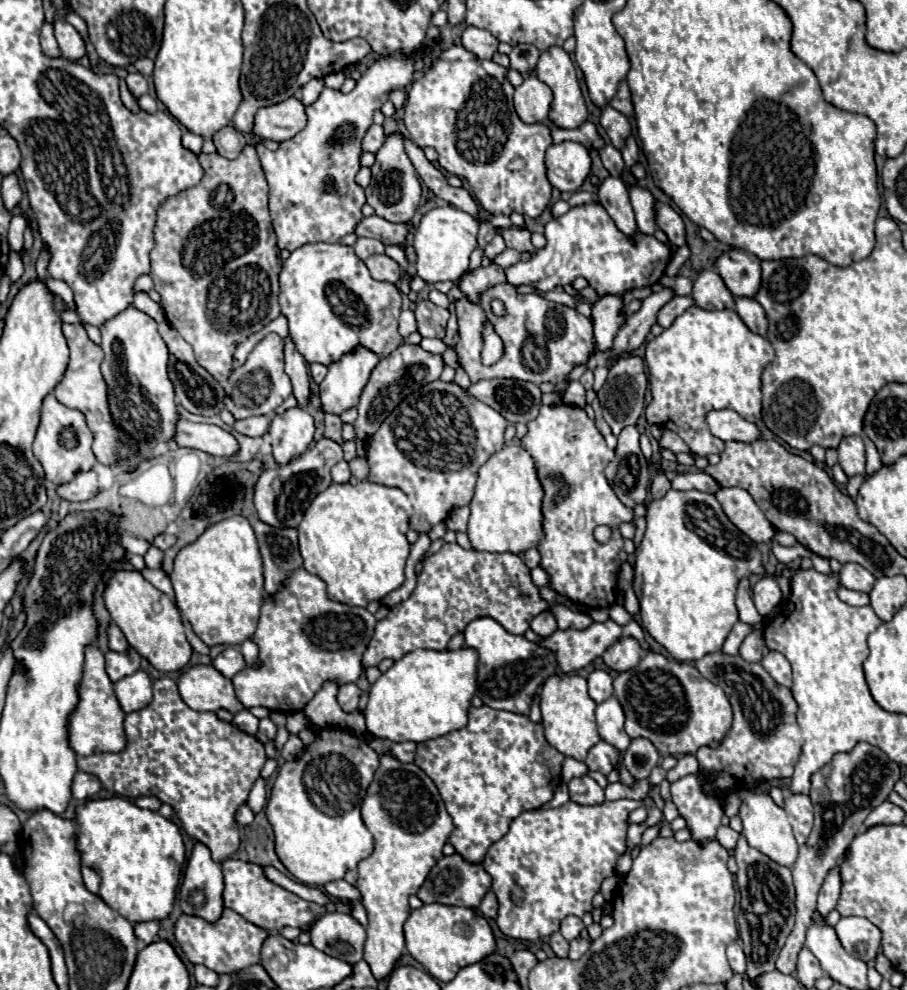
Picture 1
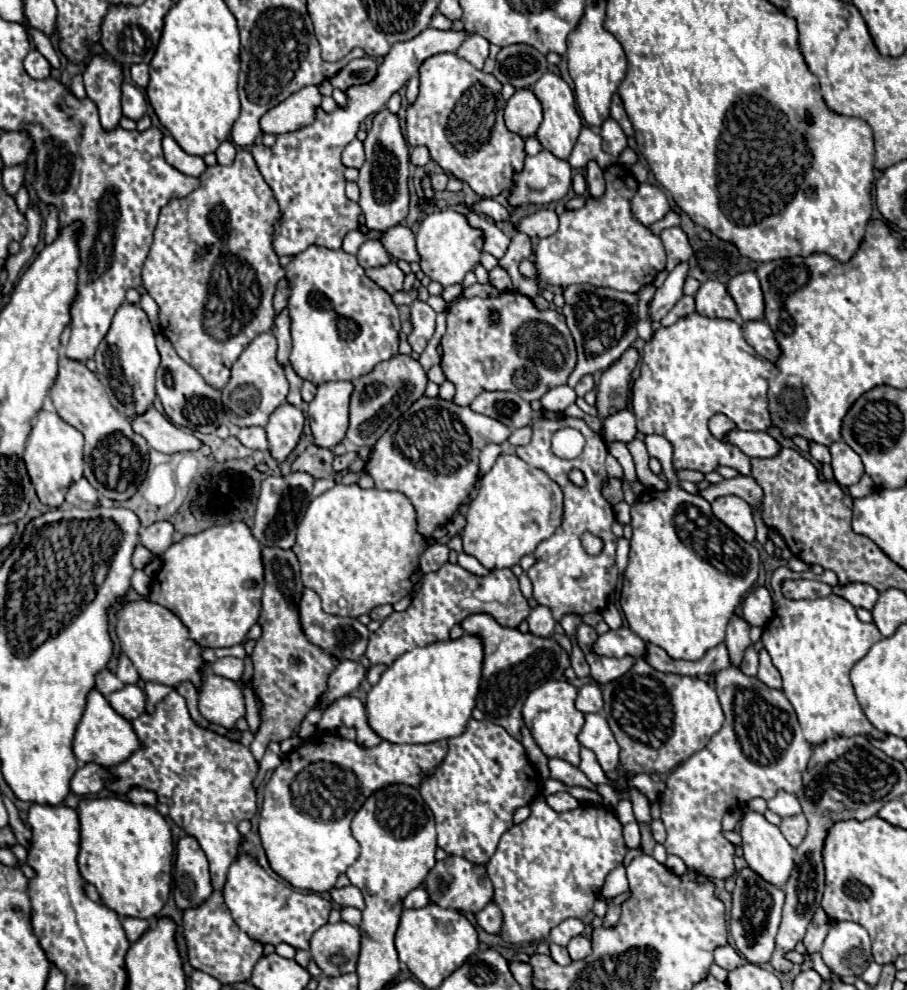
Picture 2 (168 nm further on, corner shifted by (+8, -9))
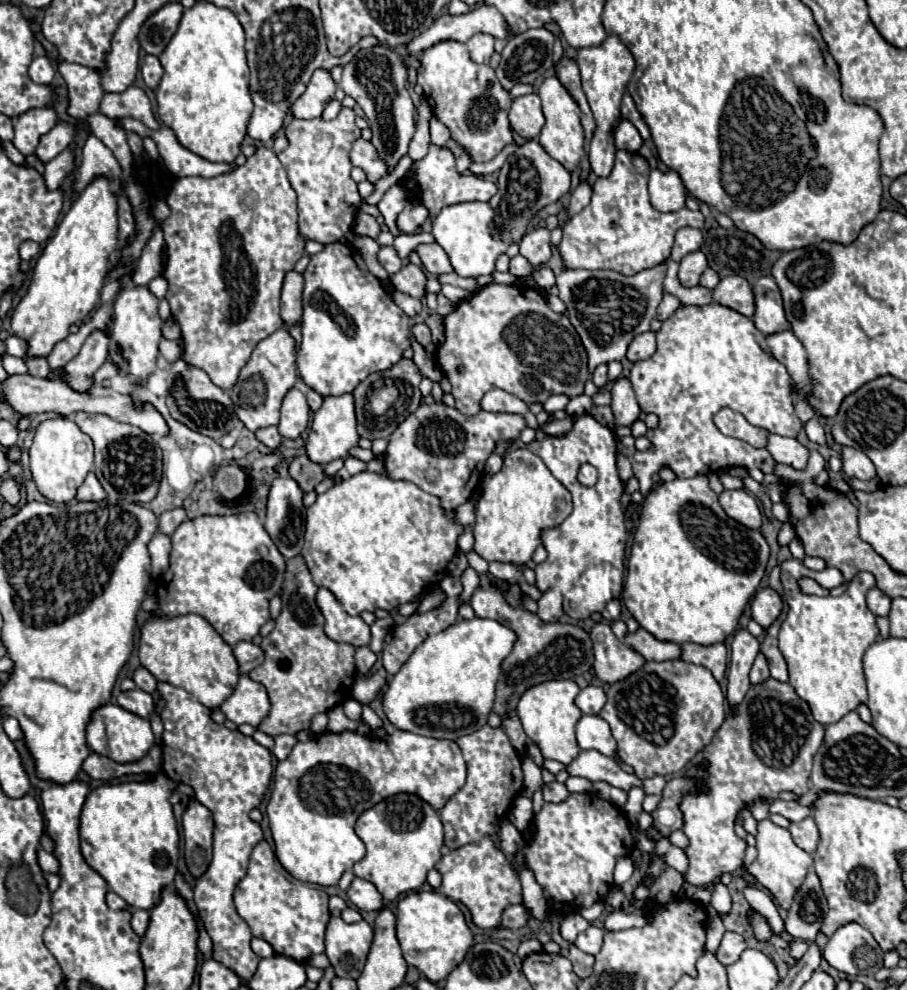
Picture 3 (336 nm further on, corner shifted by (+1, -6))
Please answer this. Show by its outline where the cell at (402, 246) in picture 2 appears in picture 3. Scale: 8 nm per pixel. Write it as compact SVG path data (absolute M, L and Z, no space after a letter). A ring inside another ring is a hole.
M431 243L431 245L419 245L417 247L417 253L425 265L425 269L429 273L435 273L435 275L443 275L443 273L453 273L453 267L449 263L449 257L447 253L437 245L437 243Z

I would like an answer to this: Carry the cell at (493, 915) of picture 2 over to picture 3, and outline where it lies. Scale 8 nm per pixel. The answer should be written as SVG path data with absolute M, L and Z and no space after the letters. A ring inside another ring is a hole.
M509 905L505 911L503 911L503 917L501 917L501 925L503 927L509 927L509 929L521 929L527 925L529 921L529 915L527 915L527 907L525 905Z

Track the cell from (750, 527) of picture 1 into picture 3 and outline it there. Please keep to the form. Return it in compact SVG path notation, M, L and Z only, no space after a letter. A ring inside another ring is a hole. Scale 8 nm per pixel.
M723 491L719 495L719 503L731 519L743 523L745 527L751 527L751 529L761 527L763 515L761 515L759 503L747 491Z

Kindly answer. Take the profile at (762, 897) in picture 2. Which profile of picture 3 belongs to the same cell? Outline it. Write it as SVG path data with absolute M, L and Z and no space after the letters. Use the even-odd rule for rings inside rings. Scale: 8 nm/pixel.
M751 911L751 913L749 913L749 923L751 923L751 927L753 927L757 939L761 939L761 941L769 939L769 935L771 935L771 927L769 927L769 923L765 921L765 917L761 917L759 913Z

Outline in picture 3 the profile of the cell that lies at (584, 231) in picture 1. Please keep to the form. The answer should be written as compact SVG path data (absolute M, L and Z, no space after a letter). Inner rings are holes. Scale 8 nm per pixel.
M617 151L615 167L609 177L599 177L593 185L591 203L563 227L559 255L567 269L613 269L623 275L633 275L669 259L673 235L681 227L703 229L703 213L679 209L661 213L649 203L647 181L649 163L643 155Z

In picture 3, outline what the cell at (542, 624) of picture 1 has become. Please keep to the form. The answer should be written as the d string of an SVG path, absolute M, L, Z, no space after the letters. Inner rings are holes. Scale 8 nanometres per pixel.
M547 589L545 593L541 593L539 597L539 611L537 615L545 621L545 623L555 623L559 621L559 617L563 615L563 597L557 589Z

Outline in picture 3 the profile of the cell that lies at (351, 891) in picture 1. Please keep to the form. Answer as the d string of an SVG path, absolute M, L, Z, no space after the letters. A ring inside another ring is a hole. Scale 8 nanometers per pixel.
M353 879L347 897L361 911L381 911L385 907L385 901L377 887L365 879Z

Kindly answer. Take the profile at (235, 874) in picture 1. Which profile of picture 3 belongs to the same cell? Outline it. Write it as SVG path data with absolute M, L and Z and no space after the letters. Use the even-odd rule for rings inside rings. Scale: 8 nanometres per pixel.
M259 841L251 853L245 879L235 889L237 913L247 921L251 933L265 939L277 955L307 963L311 955L325 951L325 927L329 923L327 893L305 883L293 883L277 871L275 853L267 841Z

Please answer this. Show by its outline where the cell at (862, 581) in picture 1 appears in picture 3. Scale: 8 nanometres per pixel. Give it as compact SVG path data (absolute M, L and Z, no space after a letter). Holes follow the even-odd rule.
M873 587L869 593L867 593L867 605L871 609L871 613L875 615L881 615L881 617L887 617L889 615L889 609L891 609L891 599L877 587Z

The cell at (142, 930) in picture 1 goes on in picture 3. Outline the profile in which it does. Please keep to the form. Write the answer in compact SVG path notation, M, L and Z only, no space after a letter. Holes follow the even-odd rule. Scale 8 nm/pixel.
M133 911L131 927L139 937L143 937L143 933L147 931L147 925L149 925L149 911Z

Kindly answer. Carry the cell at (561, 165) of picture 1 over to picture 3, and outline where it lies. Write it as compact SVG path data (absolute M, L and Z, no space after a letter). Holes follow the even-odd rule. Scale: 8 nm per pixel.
M525 141L499 169L499 183L495 197L489 203L467 201L445 207L433 219L435 241L445 249L449 261L461 277L479 277L495 271L495 261L507 251L511 243L519 243L525 235L529 221L549 203L555 203L571 187L569 171L547 155L547 151L535 141ZM505 199L505 211L503 211Z

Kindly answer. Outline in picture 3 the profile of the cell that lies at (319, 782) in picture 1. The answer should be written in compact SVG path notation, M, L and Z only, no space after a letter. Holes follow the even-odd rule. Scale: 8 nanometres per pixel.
M395 729L391 731L387 737L369 737L369 735L359 735L357 731L341 731L341 733L323 733L323 735L317 735L305 743L297 743L293 747L293 751L289 753L287 759L279 761L277 767L275 767L275 777L273 777L273 793L271 793L271 799L267 803L267 817L269 817L269 825L271 825L271 833L273 833L273 841L275 841L275 855L279 859L279 863L299 881L305 881L305 883L315 883L315 885L337 885L341 875L351 869L357 861L361 861L365 857L365 843L357 837L355 833L355 821L357 817L371 809L373 805L377 805L379 801L383 801L385 797L391 797L391 795L397 795L397 793L413 793L413 795L419 795L423 801L427 801L435 811L439 811L465 783L465 777L467 777L467 767L465 767L465 759L463 759L463 753L459 749L459 745L455 741L447 741L447 739L431 739L431 737L421 737L421 735L415 735L415 733L409 733L409 731L401 731L401 729Z

